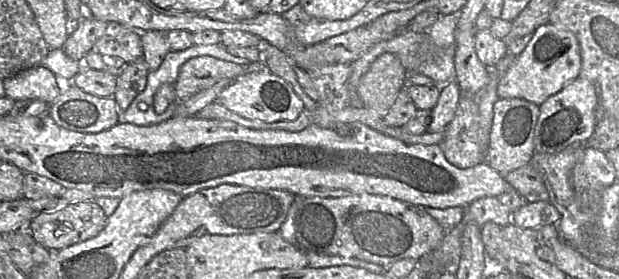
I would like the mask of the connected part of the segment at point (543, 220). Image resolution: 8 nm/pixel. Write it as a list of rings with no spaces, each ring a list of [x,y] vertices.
[[[526,202],[513,211],[511,223],[520,228],[538,228],[556,224],[560,220],[558,210],[548,202]]]

